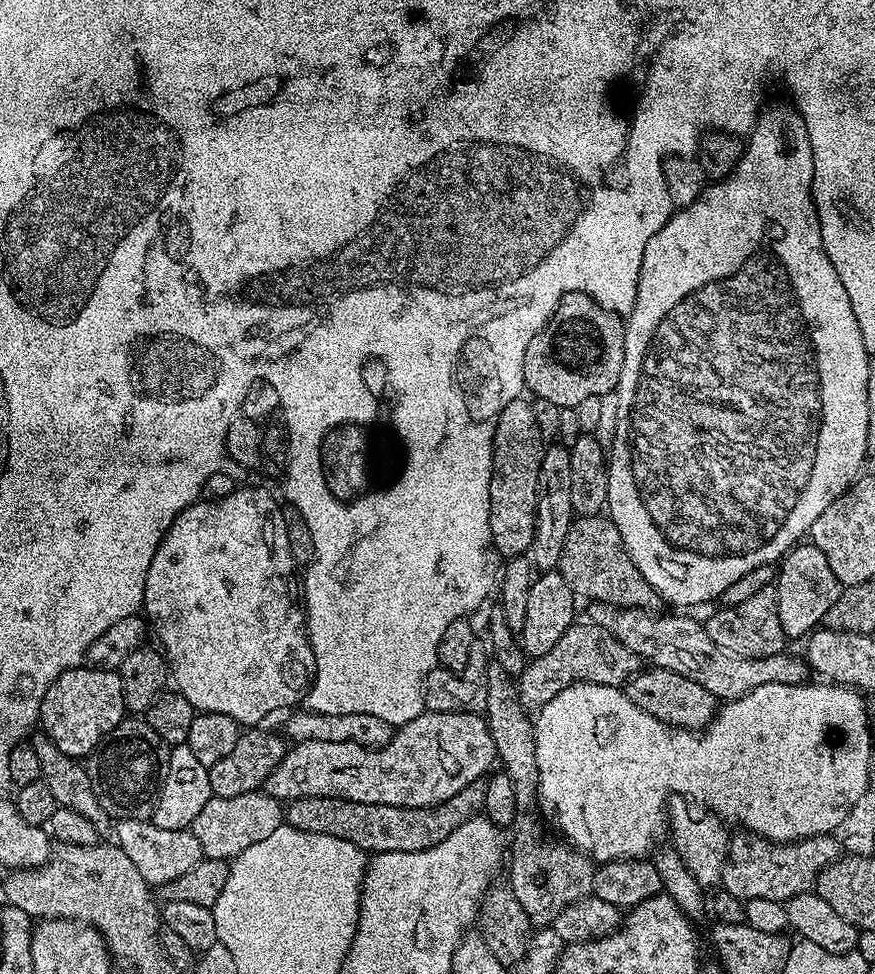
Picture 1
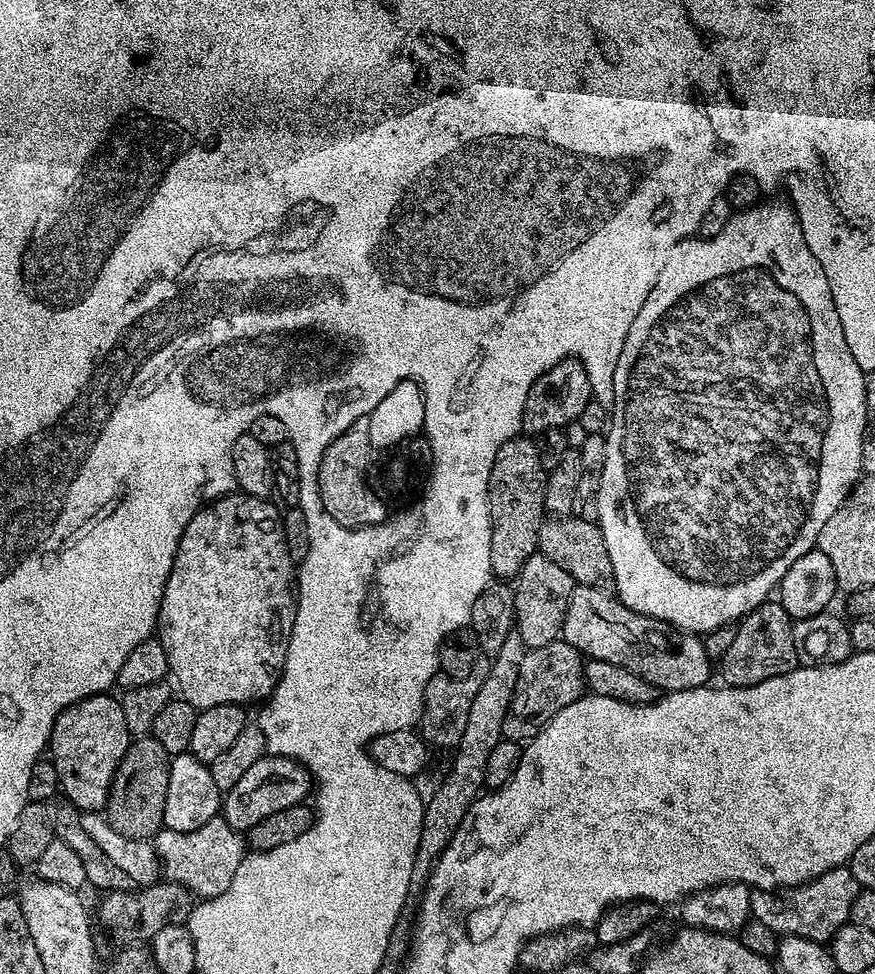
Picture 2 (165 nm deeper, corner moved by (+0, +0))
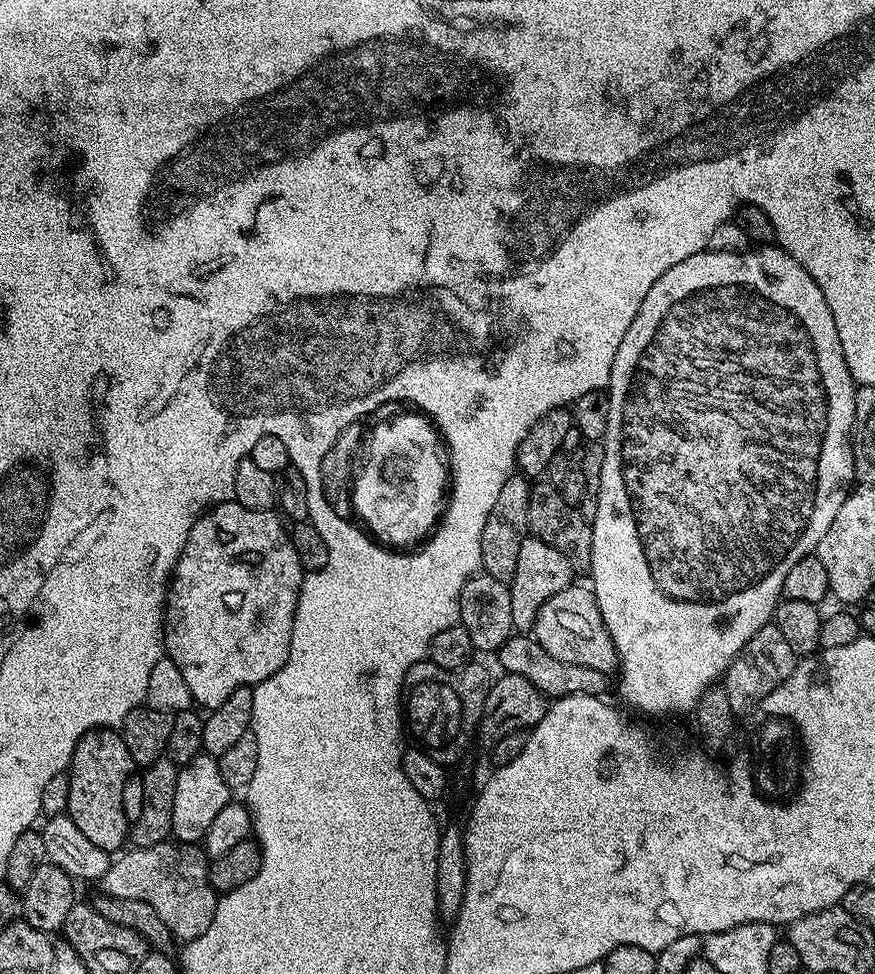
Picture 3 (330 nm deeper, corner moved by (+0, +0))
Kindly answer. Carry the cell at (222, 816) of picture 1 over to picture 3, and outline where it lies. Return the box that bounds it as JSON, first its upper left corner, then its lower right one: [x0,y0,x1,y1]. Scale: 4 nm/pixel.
[102,842,218,941]

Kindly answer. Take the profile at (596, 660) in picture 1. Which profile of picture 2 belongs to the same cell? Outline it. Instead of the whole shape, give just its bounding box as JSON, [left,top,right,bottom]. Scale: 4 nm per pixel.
[502,638,585,742]

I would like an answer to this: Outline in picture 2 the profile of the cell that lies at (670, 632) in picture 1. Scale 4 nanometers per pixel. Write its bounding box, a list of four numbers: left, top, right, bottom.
[562,587,714,694]

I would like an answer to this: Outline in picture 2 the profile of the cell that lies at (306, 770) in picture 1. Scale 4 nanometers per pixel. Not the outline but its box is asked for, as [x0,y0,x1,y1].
[222,754,313,834]

